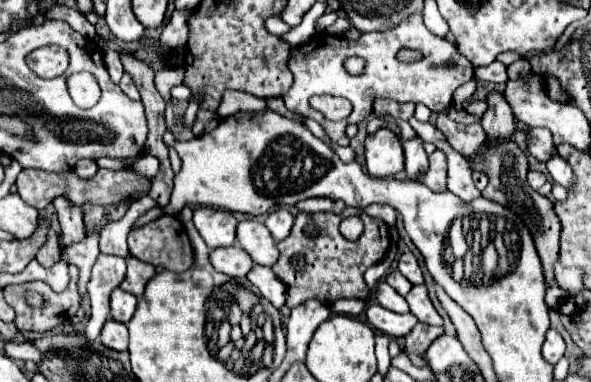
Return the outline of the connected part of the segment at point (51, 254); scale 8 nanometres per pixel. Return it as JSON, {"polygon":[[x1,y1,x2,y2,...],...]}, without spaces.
{"polygon":[[54,230,48,232,48,242,38,250,36,254,36,260,44,266,44,268,50,268,54,266,62,256,62,250,60,250,60,240,58,240,58,234]]}

